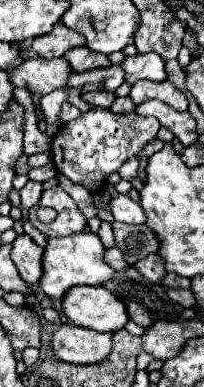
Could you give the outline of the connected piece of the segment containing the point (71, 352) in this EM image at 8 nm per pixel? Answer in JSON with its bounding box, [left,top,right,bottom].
[53,324,113,364]

